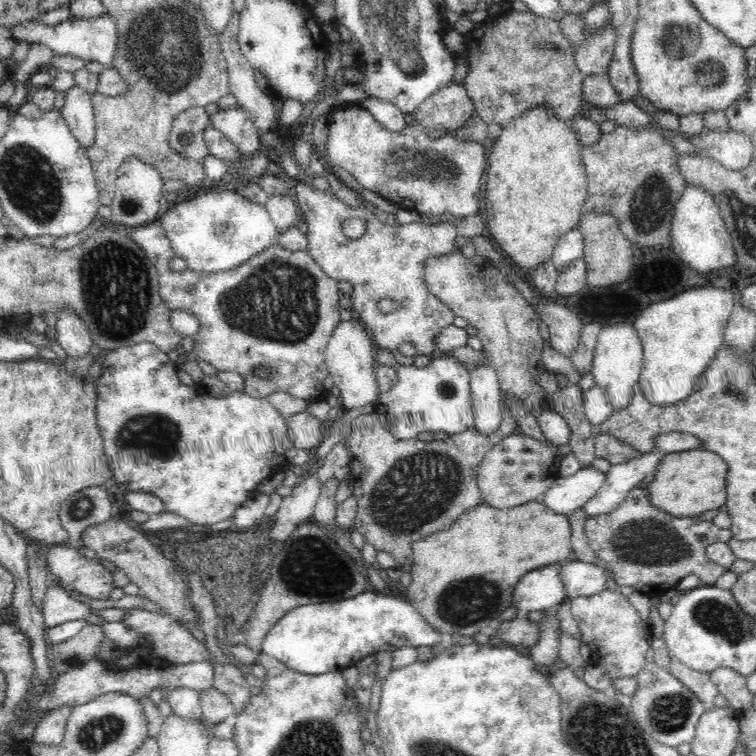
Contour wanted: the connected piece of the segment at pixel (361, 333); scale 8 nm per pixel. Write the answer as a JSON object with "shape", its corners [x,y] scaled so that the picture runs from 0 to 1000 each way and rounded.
{"shape":[[[464,422],[444,431],[430,460],[430,478],[442,508],[451,517],[450,537],[454,542],[472,541],[489,537],[501,526],[501,513],[496,489],[499,479],[495,476],[496,462],[492,460],[493,448],[475,423]]]}

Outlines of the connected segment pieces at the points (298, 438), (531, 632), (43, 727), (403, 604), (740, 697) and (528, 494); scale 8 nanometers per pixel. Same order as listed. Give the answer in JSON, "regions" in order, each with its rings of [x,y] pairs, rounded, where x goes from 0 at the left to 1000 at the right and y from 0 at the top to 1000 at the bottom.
{"regions":[[[[397,545],[378,553],[380,575],[385,586],[392,593],[417,595],[426,582],[423,566],[430,563],[415,549]]],[[[693,815],[664,821],[655,833],[652,845],[655,851],[665,853],[702,857],[712,849],[713,825]]],[[[79,934],[63,939],[63,947],[53,952],[42,974],[42,980],[61,987],[79,987],[93,951],[95,934]]],[[[481,782],[458,794],[386,804],[357,831],[347,847],[347,864],[362,869],[390,889],[426,893],[468,882],[479,870],[489,865],[496,868],[501,858],[515,852],[525,857],[553,857],[571,856],[574,852],[594,854],[597,849],[586,837],[563,824],[542,795],[496,782]]],[[[954,882],[944,890],[939,890],[940,902],[950,911],[951,918],[966,930],[978,947],[983,947],[987,939],[996,931],[997,919],[988,910],[988,897],[974,888]]],[[[688,571],[672,574],[659,587],[651,590],[631,619],[631,636],[635,644],[636,664],[659,673],[673,673],[712,661],[741,631],[741,616],[747,602],[755,597],[749,587],[739,590],[714,585]]]]}

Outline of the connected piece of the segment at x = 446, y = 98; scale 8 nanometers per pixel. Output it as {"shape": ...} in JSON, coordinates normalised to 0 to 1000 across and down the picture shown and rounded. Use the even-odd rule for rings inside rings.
{"shape":[[[599,107],[554,138],[546,153],[566,173],[590,176],[614,167],[616,159],[628,149],[627,134],[619,126],[616,115]]]}

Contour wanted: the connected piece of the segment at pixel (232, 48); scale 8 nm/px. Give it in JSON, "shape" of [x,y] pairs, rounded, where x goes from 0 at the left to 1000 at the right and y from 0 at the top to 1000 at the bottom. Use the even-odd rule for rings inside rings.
{"shape":[[[308,16],[304,29],[302,29],[299,40],[290,44],[292,65],[302,83],[302,98],[304,107],[304,124],[310,124],[315,140],[320,142],[328,149],[331,159],[344,172],[344,175],[354,175],[360,169],[360,161],[365,156],[365,143],[356,122],[344,119],[341,114],[341,99],[335,87],[329,85],[327,77],[319,70],[316,56],[316,17]]]}

